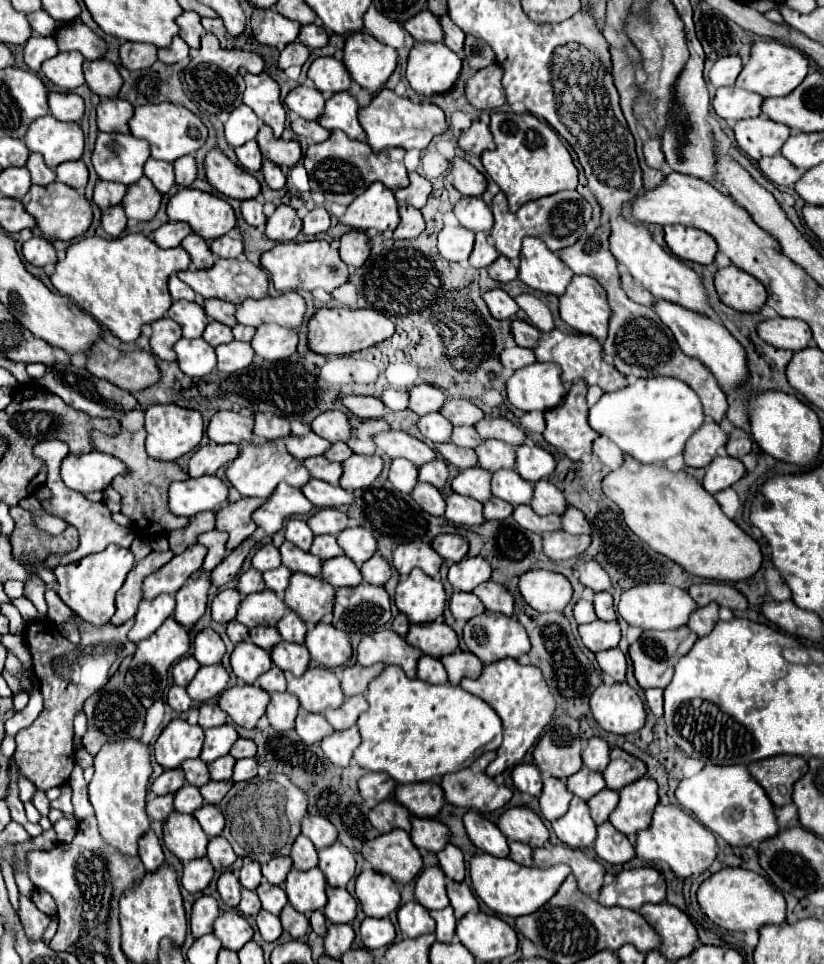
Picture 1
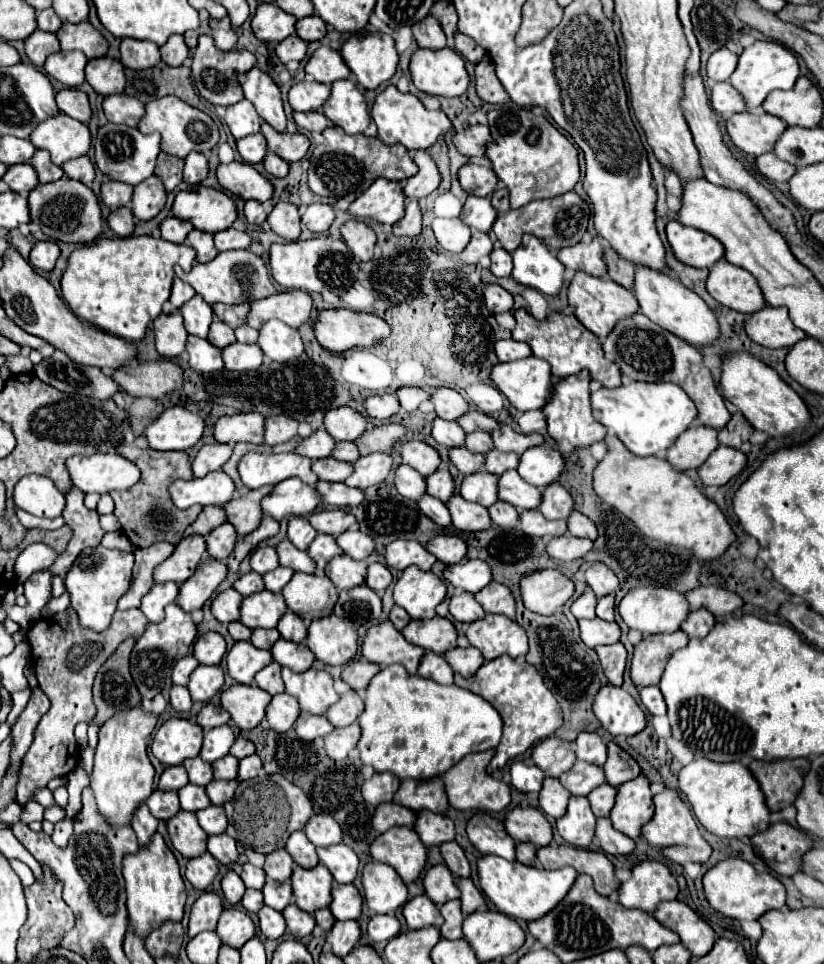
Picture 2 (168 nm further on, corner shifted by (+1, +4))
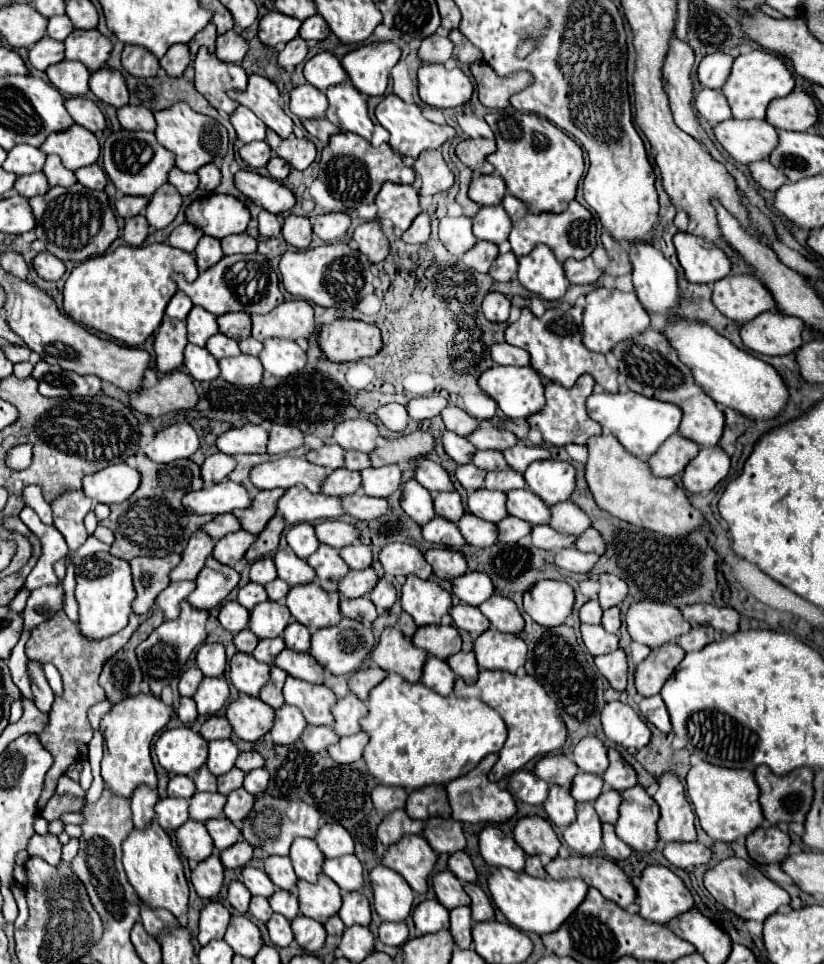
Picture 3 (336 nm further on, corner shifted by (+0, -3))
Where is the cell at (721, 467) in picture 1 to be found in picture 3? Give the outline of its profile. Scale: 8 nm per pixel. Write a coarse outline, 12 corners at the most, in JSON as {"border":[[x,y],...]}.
{"border":[[702,447],[682,475],[688,493],[712,491],[730,471],[730,455]]}

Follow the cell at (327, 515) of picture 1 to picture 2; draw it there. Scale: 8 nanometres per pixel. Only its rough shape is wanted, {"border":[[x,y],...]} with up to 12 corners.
{"border":[[321,510],[309,516],[317,532],[339,536],[355,516],[345,510]]}

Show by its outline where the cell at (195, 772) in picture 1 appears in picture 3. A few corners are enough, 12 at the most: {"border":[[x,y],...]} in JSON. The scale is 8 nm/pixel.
{"border":[[208,767],[190,773],[198,791],[216,791]]}

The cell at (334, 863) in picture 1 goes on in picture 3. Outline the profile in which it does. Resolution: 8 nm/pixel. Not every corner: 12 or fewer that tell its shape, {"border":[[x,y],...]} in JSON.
{"border":[[354,855],[324,861],[324,873],[344,891],[360,891]]}

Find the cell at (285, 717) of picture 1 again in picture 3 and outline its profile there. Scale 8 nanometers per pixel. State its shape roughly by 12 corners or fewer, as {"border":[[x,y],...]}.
{"border":[[292,705],[276,709],[270,735],[290,745],[302,735],[306,719]]}

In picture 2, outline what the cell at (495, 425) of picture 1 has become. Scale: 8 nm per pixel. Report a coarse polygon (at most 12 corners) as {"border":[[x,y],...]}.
{"border":[[507,424],[495,430],[495,448],[523,454],[543,444],[541,434],[519,434]]}

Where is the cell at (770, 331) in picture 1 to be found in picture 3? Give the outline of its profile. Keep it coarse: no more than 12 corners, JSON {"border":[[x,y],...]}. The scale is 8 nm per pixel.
{"border":[[778,311],[740,329],[762,355],[788,355],[802,345],[804,323]]}

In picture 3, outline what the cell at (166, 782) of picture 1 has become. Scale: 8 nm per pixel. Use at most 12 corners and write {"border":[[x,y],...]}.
{"border":[[188,775],[168,781],[168,797],[190,799],[196,791]]}

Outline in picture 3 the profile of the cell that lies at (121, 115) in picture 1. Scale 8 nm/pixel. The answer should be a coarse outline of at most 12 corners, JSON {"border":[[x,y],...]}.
{"border":[[124,105],[118,123],[128,131],[154,131],[156,121],[146,107]]}

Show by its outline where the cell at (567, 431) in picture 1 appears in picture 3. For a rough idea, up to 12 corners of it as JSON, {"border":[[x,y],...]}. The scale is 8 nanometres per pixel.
{"border":[[592,375],[572,389],[546,385],[546,407],[528,417],[546,443],[586,445],[602,433],[586,413]]}

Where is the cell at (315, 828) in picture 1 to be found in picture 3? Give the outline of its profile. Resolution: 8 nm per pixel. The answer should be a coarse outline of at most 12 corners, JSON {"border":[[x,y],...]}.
{"border":[[338,823],[320,827],[314,841],[326,857],[354,853],[350,833]]}

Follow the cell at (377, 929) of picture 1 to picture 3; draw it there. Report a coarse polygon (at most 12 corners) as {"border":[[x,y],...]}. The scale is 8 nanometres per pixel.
{"border":[[382,923],[378,939],[400,947],[408,939],[406,923]]}

